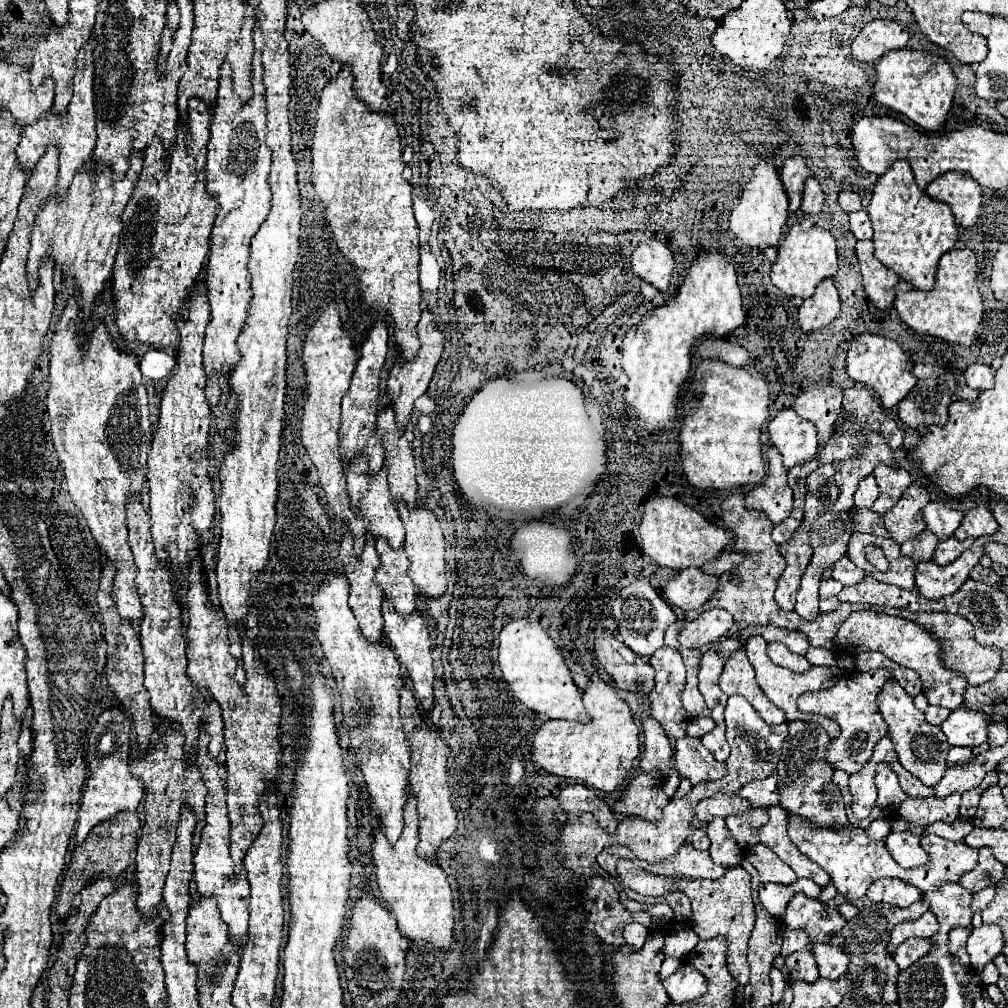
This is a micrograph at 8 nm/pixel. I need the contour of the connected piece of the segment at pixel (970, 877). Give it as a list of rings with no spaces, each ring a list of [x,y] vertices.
[[[981,848],[977,868],[973,872],[967,872],[959,884],[969,892],[979,892],[987,886],[997,884],[1004,877],[1004,868],[1004,865],[995,859],[991,850]]]

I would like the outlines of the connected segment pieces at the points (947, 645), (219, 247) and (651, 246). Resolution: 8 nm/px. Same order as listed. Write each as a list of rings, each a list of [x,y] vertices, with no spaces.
[[[899,610],[897,616],[907,618],[907,620],[919,624],[921,628],[925,628],[927,632],[935,634],[939,638],[939,642],[941,642],[943,658],[947,658],[947,660],[943,660],[945,666],[949,666],[955,672],[959,672],[969,684],[979,686],[979,684],[991,680],[995,676],[995,670],[999,670],[999,666],[1001,666],[999,650],[987,650],[985,646],[979,646],[975,642],[975,638],[973,638],[973,626],[967,620],[963,620],[963,616],[947,614],[947,612],[931,612],[931,614],[921,612],[921,614],[913,614],[909,610]]]
[[[255,30],[255,54],[253,54],[253,72],[251,72],[251,86],[253,96],[247,102],[241,102],[237,94],[233,92],[232,68],[228,59],[223,60],[221,76],[219,76],[219,94],[217,94],[217,106],[211,122],[211,138],[207,144],[207,190],[215,196],[219,202],[217,218],[211,230],[211,250],[209,250],[209,264],[207,264],[207,298],[211,304],[211,322],[207,324],[205,332],[205,346],[203,346],[203,366],[207,376],[213,372],[217,374],[229,374],[229,370],[239,360],[237,350],[237,336],[243,330],[243,322],[247,320],[247,302],[251,302],[251,278],[247,272],[247,258],[249,258],[249,244],[263,220],[267,218],[269,202],[271,202],[271,190],[267,184],[269,170],[271,170],[271,152],[265,144],[265,94],[263,94],[263,66],[261,66],[261,52],[263,52],[263,38]]]
[[[651,238],[639,244],[633,252],[631,264],[633,264],[633,272],[641,280],[653,284],[659,292],[665,292],[669,288],[669,280],[675,270],[675,260],[671,250],[659,240]]]

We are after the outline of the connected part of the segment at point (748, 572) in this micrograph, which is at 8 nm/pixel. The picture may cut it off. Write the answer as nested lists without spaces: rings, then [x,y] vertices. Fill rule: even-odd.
[[[733,494],[729,496],[723,504],[721,504],[721,510],[723,510],[723,520],[727,524],[727,528],[737,534],[735,538],[735,544],[737,546],[743,546],[741,550],[747,552],[747,558],[735,568],[735,570],[729,570],[727,574],[723,574],[719,578],[719,590],[713,594],[713,598],[703,604],[697,612],[689,614],[687,620],[693,620],[699,616],[699,612],[707,612],[711,608],[723,608],[727,612],[733,614],[735,618],[735,626],[729,630],[729,634],[735,634],[751,624],[774,624],[779,628],[786,628],[790,631],[803,632],[811,646],[819,646],[819,648],[827,648],[831,652],[837,652],[837,642],[835,642],[835,636],[837,636],[837,630],[839,630],[839,624],[843,620],[849,618],[851,612],[855,610],[863,610],[863,604],[841,604],[841,608],[837,608],[835,612],[831,614],[819,614],[813,622],[807,622],[803,618],[799,618],[799,615],[795,611],[785,612],[777,606],[777,602],[773,600],[773,592],[777,588],[777,580],[779,576],[783,574],[785,570],[785,558],[783,554],[777,550],[779,544],[773,542],[771,538],[771,530],[773,530],[773,524],[771,520],[763,514],[763,512],[753,512],[753,510],[747,510],[743,506],[743,494]]]

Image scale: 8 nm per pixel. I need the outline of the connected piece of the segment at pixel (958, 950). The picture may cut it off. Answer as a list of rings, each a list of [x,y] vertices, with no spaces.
[[[973,926],[953,928],[951,934],[949,934],[949,950],[951,950],[951,954],[955,954],[955,958],[957,958],[961,964],[965,964],[965,966],[969,966],[969,954],[967,954],[967,950],[965,950],[965,942],[967,942],[967,938],[971,936],[971,930],[973,930]]]

